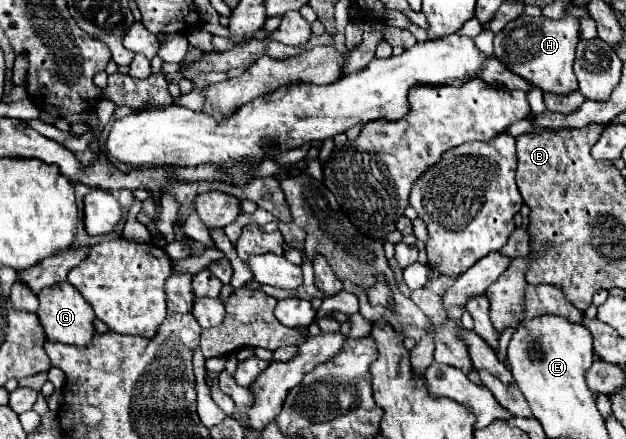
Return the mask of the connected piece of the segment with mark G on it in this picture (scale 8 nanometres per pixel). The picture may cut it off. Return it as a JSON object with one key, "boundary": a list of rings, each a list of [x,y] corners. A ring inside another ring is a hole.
{"boundary":[[[59,282],[51,288],[45,288],[39,292],[39,322],[45,330],[47,340],[51,342],[63,342],[63,344],[73,344],[73,346],[87,346],[91,344],[91,338],[95,334],[93,328],[93,320],[95,314],[89,306],[89,302],[85,302],[85,298],[69,284],[69,282]]]}

